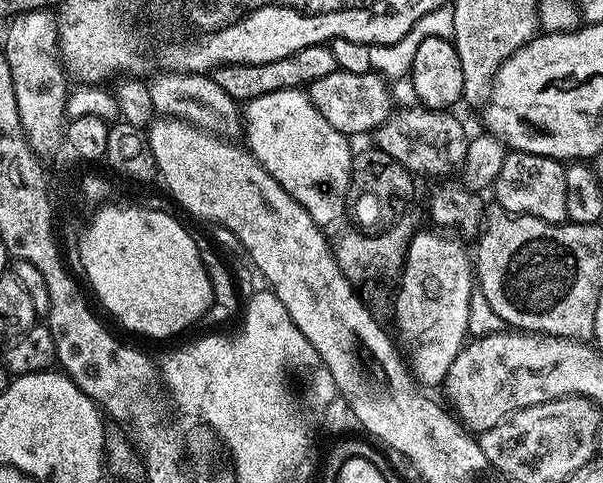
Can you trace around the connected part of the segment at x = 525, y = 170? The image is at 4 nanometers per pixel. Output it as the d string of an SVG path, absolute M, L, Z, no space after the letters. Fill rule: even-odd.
M511 151L504 156L501 169L493 186L494 204L513 214L529 215L545 219L545 223L564 224L565 211L565 165L545 155L533 155Z

